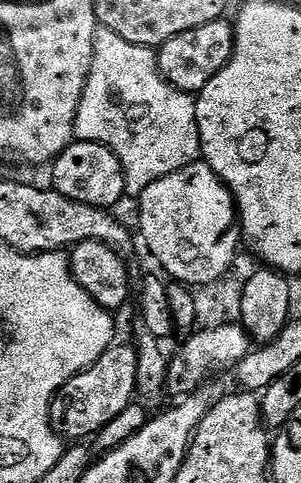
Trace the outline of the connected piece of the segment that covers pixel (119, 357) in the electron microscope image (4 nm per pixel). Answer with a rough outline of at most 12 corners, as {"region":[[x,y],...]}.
{"region":[[114,344],[50,404],[63,439],[97,435],[137,393],[138,352]]}

